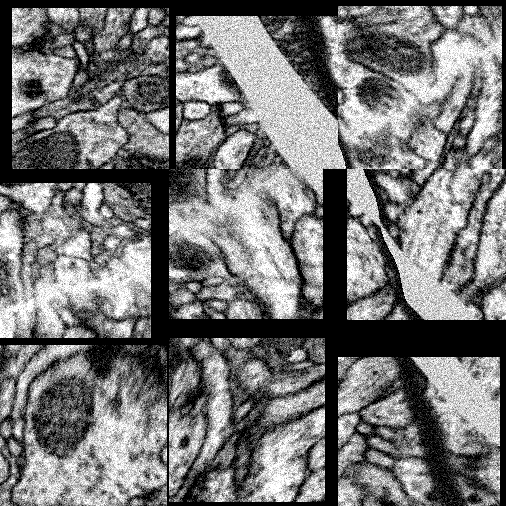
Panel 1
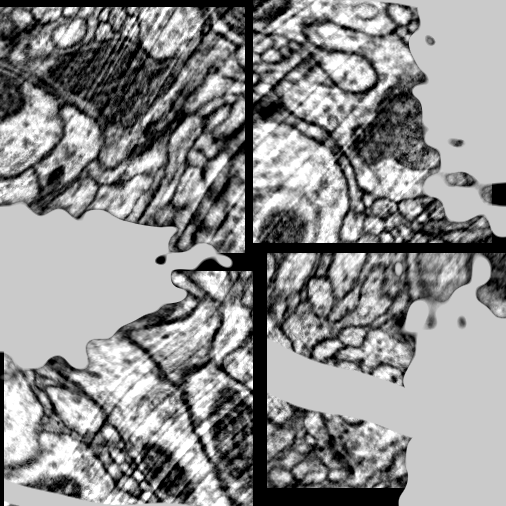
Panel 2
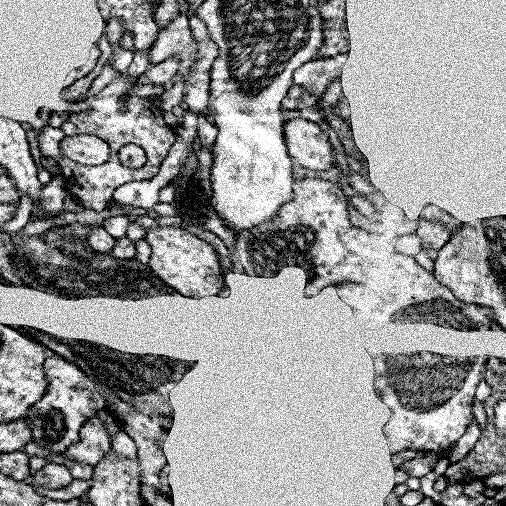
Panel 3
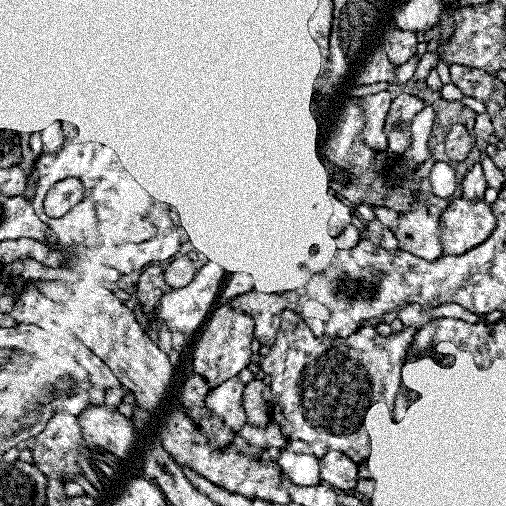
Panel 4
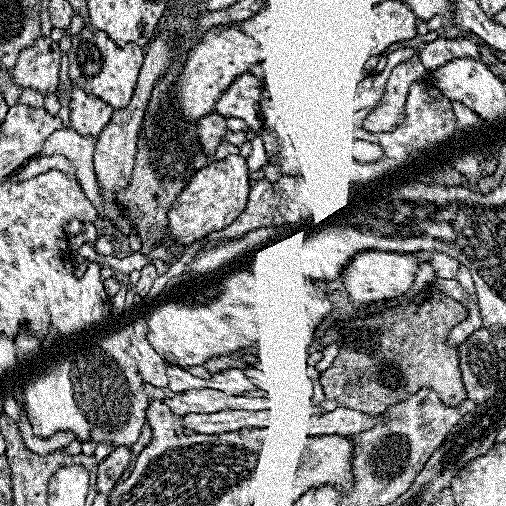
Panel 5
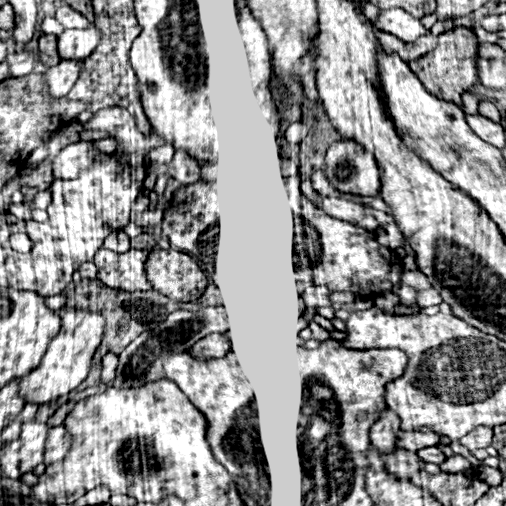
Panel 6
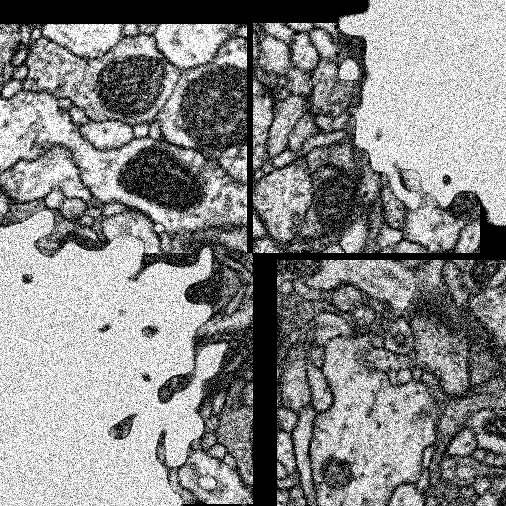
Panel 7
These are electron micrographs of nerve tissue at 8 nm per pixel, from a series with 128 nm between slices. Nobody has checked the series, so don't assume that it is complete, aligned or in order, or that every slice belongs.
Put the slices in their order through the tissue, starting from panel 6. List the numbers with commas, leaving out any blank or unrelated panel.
6, 2, 3, 5, 1, 4, 7

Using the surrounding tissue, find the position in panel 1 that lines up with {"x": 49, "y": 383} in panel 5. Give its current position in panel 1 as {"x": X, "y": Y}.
{"x": 55, "y": 484}

